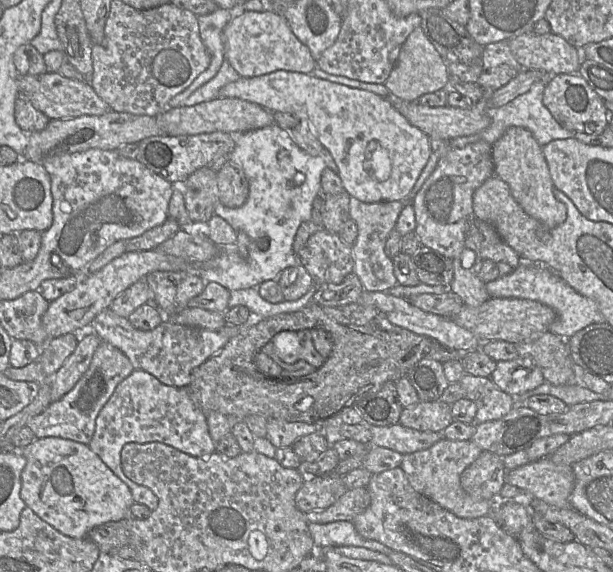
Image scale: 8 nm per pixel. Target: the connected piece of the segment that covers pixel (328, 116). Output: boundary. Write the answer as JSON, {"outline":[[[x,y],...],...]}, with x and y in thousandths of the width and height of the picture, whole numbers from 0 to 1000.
{"outline":[[[454,122],[418,135],[392,135],[362,152],[356,171],[396,173],[421,182],[442,198],[470,196],[496,201],[525,255],[540,267],[551,292],[551,306],[561,332],[571,344],[592,353],[662,353],[705,267],[701,241],[670,219],[635,175],[607,161],[517,136],[509,129]]]}

